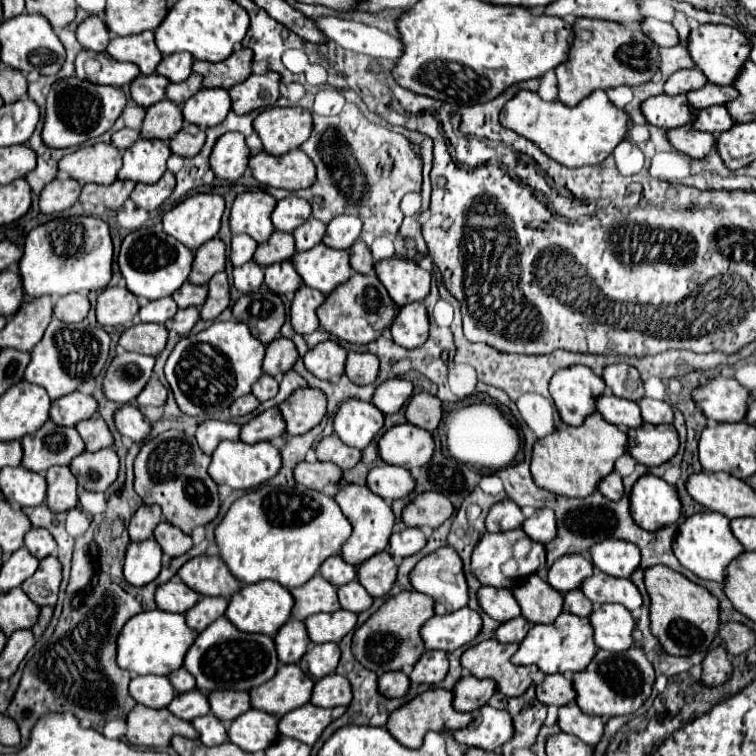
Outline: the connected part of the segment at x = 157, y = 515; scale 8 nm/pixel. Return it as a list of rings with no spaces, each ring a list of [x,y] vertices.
[[[141,505],[137,509],[137,515],[133,515],[131,525],[129,525],[129,537],[131,541],[145,541],[153,537],[153,531],[161,523],[161,509],[159,507],[149,507]]]

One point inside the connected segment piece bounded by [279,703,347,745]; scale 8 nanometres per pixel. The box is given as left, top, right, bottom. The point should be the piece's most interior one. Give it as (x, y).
(306, 724)

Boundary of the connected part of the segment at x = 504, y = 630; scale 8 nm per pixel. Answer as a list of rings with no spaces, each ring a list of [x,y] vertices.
[[[515,617],[503,625],[499,625],[495,637],[501,643],[521,643],[521,639],[527,635],[531,623],[525,617]]]

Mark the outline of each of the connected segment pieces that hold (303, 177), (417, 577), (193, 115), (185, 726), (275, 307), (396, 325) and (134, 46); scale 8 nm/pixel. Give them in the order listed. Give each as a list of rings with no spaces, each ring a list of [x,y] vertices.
[[[299,149],[289,151],[281,157],[261,151],[249,159],[249,167],[253,169],[253,177],[259,183],[287,191],[307,189],[317,177],[313,161]]]
[[[441,547],[437,551],[429,553],[427,557],[423,557],[411,571],[411,585],[415,587],[415,591],[433,597],[435,615],[453,613],[461,607],[467,607],[467,603],[469,603],[469,585],[467,585],[465,573],[463,573],[463,563],[461,563],[461,557],[457,555],[457,551],[453,551],[451,547]]]
[[[201,89],[183,105],[185,121],[209,129],[219,125],[231,111],[231,99],[225,89]]]
[[[137,705],[127,717],[127,739],[133,745],[143,745],[149,749],[167,747],[175,735],[187,739],[199,739],[197,731],[189,721],[181,721],[171,715],[169,709],[149,709]]]
[[[261,285],[257,291],[237,299],[233,305],[233,317],[245,323],[263,345],[269,345],[281,331],[285,321],[285,305],[279,295]]]
[[[409,303],[391,325],[393,341],[405,349],[417,349],[429,337],[429,315],[423,303]]]
[[[143,31],[139,35],[129,37],[113,37],[107,53],[117,61],[135,63],[143,75],[155,73],[157,63],[161,63],[163,55],[155,45],[155,35],[151,31]]]

